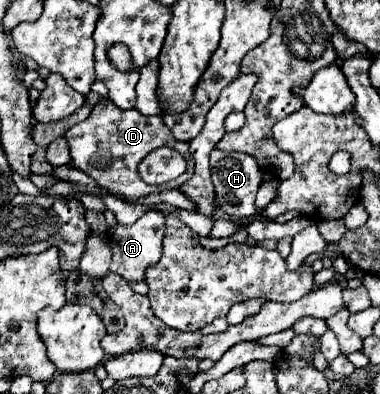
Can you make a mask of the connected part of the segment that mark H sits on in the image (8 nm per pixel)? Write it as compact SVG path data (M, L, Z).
M212 150L210 152L210 168L212 168L212 180L216 188L216 202L218 206L228 214L228 216L254 216L256 214L256 192L262 182L262 172L252 160L252 156L242 154L242 152L224 152L224 150Z

